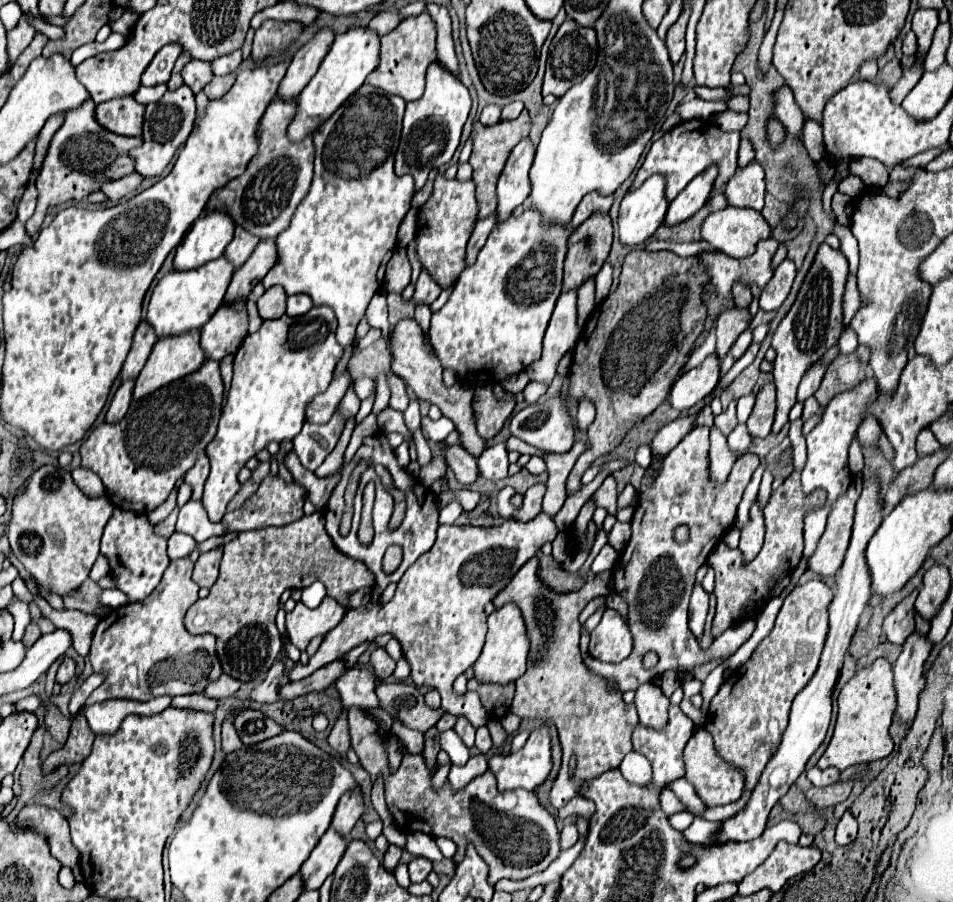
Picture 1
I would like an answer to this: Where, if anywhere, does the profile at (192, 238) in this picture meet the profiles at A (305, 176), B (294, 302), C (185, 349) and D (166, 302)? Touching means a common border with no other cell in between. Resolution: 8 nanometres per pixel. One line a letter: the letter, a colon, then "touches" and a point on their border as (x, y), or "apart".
A: touches (230, 217)
B: apart
C: apart
D: touches (200, 266)

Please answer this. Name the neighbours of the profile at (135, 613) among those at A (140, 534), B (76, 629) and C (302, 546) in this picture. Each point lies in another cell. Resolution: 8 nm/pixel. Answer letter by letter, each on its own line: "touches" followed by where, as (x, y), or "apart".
A: touches (154, 588)
B: touches (91, 637)
C: touches (202, 634)

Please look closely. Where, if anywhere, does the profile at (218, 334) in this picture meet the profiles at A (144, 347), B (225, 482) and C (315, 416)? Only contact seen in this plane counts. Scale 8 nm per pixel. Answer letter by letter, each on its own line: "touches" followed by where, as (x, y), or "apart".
A: apart
B: touches (240, 344)
C: apart

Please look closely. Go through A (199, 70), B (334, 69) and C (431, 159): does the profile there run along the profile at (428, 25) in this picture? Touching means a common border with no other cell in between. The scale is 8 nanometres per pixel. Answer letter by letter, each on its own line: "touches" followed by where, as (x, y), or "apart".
A: apart
B: touches (378, 62)
C: touches (425, 82)

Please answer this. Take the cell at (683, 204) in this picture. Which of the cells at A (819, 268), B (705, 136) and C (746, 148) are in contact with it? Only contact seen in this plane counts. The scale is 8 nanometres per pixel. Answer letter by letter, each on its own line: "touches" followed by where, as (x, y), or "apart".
A: apart
B: touches (697, 175)
C: apart

